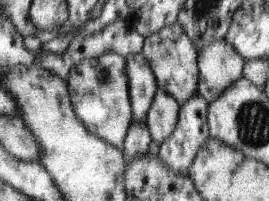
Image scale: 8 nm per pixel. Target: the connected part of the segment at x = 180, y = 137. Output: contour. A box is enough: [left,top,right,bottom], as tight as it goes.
[159,95,210,177]

